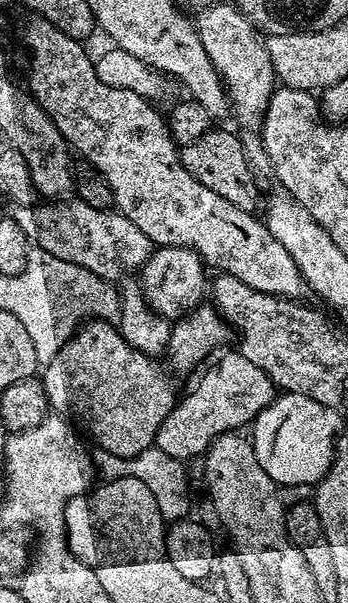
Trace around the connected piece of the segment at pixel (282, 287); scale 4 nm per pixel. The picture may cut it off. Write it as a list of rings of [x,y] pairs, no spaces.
[[[30,17],[30,20],[26,23],[26,47],[30,50],[30,86],[28,91],[33,99],[49,116],[53,124],[58,127],[60,134],[66,139],[66,142],[76,152],[79,151],[81,158],[85,162],[91,163],[99,173],[104,177],[104,181],[108,181],[108,185],[112,189],[114,194],[114,207],[124,217],[128,217],[128,221],[132,221],[132,225],[136,225],[136,229],[140,229],[140,233],[144,233],[144,237],[148,237],[151,244],[159,247],[166,246],[184,246],[191,247],[202,258],[208,261],[209,266],[217,269],[221,274],[231,275],[236,277],[240,281],[244,281],[244,285],[252,285],[252,289],[260,289],[264,293],[272,293],[273,295],[279,295],[282,299],[292,299],[295,301],[305,300],[308,295],[308,286],[305,278],[301,275],[300,269],[297,268],[295,261],[289,255],[287,249],[280,245],[272,233],[266,228],[266,224],[254,211],[245,211],[240,209],[236,205],[232,205],[232,201],[224,201],[224,197],[220,197],[216,193],[212,193],[212,189],[208,189],[208,185],[200,185],[200,181],[196,181],[196,177],[192,177],[192,173],[188,173],[188,169],[184,169],[182,164],[182,157],[180,154],[180,148],[177,143],[174,142],[174,137],[170,133],[167,120],[164,115],[161,115],[157,111],[159,109],[149,99],[145,99],[138,93],[129,92],[128,89],[116,89],[109,85],[104,85],[104,82],[100,81],[94,72],[95,60],[86,56],[86,51],[81,42],[72,37],[68,37],[64,33],[60,33],[60,29],[56,29],[48,21],[39,19],[37,17]]]

